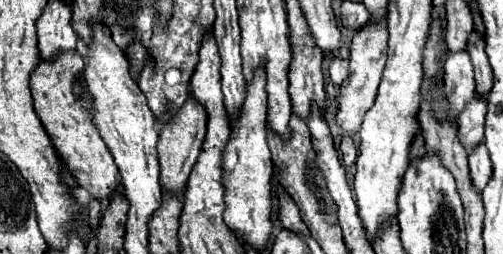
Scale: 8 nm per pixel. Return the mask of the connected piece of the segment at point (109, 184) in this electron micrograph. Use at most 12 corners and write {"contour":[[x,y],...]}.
{"contour":[[78,51],[40,59],[34,109],[90,195],[106,199],[118,167],[74,93]]}

